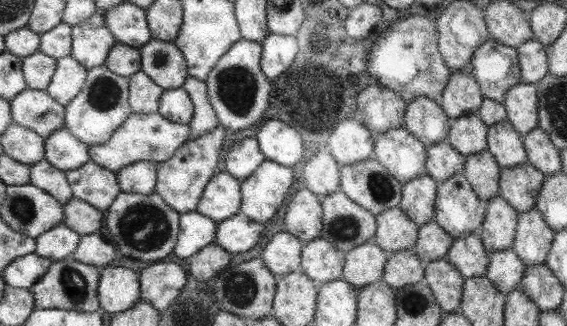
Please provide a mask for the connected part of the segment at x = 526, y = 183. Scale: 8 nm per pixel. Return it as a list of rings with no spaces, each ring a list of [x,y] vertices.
[[[529,162],[513,167],[500,167],[498,196],[502,197],[516,213],[529,211],[539,193],[539,188],[546,178]]]

